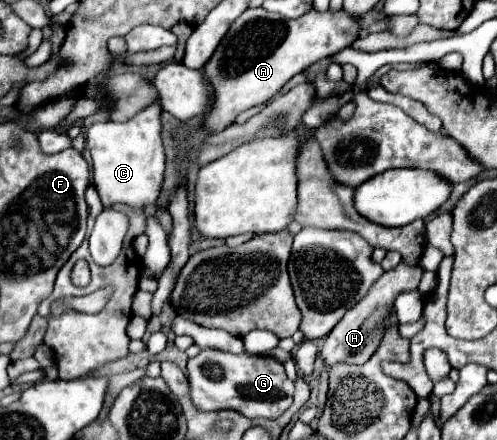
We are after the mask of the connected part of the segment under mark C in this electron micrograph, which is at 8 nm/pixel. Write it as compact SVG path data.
M152 103L130 121L104 121L94 123L86 133L86 143L92 153L94 163L94 187L102 197L104 207L114 203L124 203L146 219L146 235L148 235L148 251L144 255L144 265L160 277L164 267L170 261L170 249L166 243L166 231L156 219L158 197L164 179L164 147L162 147L162 125L160 125L158 103Z

